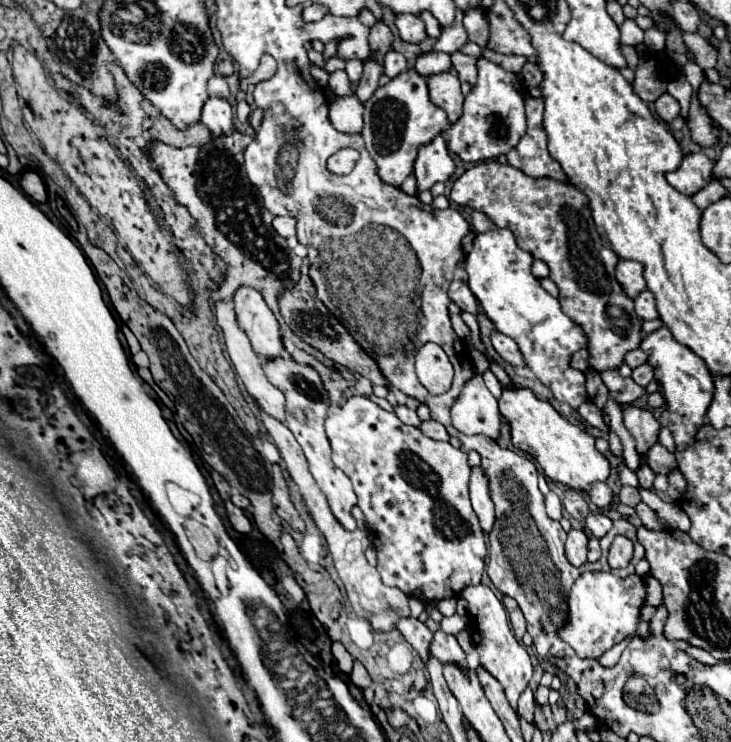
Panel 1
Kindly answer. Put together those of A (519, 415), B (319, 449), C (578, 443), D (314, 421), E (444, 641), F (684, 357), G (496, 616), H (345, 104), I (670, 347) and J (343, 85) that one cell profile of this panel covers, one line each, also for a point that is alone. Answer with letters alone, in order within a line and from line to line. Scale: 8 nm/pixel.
A C
B D
E
F I
G
H
J

